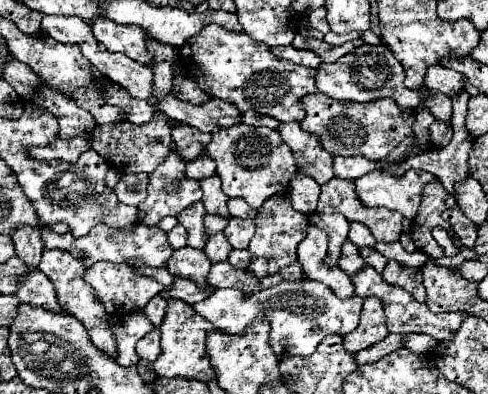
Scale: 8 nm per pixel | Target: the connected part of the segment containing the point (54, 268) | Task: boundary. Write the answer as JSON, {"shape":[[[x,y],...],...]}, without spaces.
{"shape":[[[44,248],[42,252],[42,262],[38,264],[38,270],[42,270],[56,286],[56,294],[58,294],[58,302],[62,304],[62,308],[72,314],[74,318],[78,318],[88,334],[90,334],[90,340],[94,342],[96,348],[100,348],[102,352],[106,354],[114,354],[116,350],[116,344],[114,344],[114,336],[108,328],[108,322],[106,322],[106,310],[104,306],[100,304],[100,300],[92,294],[92,288],[84,282],[84,266],[78,258],[74,258],[72,254],[68,254],[66,250],[50,250],[50,248]]]}

